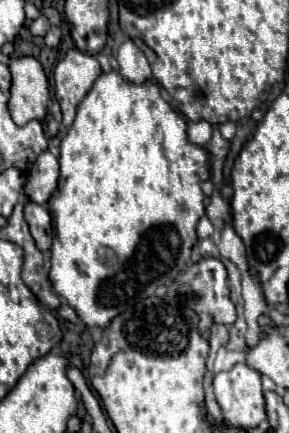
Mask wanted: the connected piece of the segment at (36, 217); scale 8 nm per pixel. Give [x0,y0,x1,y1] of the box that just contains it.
[25,201,51,251]

